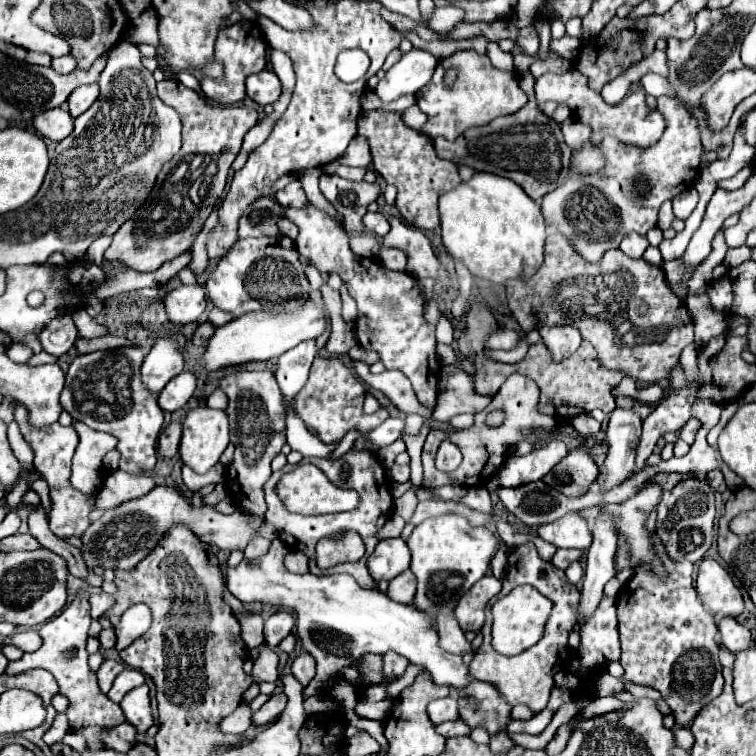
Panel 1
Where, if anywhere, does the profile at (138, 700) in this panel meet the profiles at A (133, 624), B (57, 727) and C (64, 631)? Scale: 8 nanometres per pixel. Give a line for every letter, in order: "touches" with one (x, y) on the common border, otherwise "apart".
A: apart
B: apart
C: touches (123, 712)

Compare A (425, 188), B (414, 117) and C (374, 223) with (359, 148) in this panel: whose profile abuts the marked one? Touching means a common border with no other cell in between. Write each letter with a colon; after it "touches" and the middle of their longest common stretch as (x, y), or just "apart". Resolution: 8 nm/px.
A: touches (370, 146)
B: apart
C: apart

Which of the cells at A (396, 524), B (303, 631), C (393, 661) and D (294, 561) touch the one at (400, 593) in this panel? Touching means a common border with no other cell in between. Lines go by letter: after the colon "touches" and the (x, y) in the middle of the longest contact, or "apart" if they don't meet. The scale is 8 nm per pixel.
A: apart
B: touches (396, 600)
C: apart
D: apart

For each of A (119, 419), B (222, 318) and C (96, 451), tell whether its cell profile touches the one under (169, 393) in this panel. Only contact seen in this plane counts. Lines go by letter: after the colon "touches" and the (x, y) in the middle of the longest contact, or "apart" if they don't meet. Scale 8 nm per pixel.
A: touches (158, 404)
B: apart
C: apart

